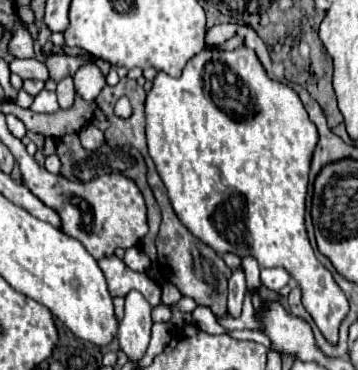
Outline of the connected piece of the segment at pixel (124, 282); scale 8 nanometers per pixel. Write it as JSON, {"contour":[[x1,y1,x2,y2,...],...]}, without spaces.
{"contour":[[111,255,111,257,103,257,97,261,101,271,107,277,107,285,109,285,109,293,111,297,121,295,125,297,131,289,137,289,143,293,143,297,151,303,151,305,159,305,161,303,161,287,149,279,147,273,137,273,133,269,129,269,119,257]]}

